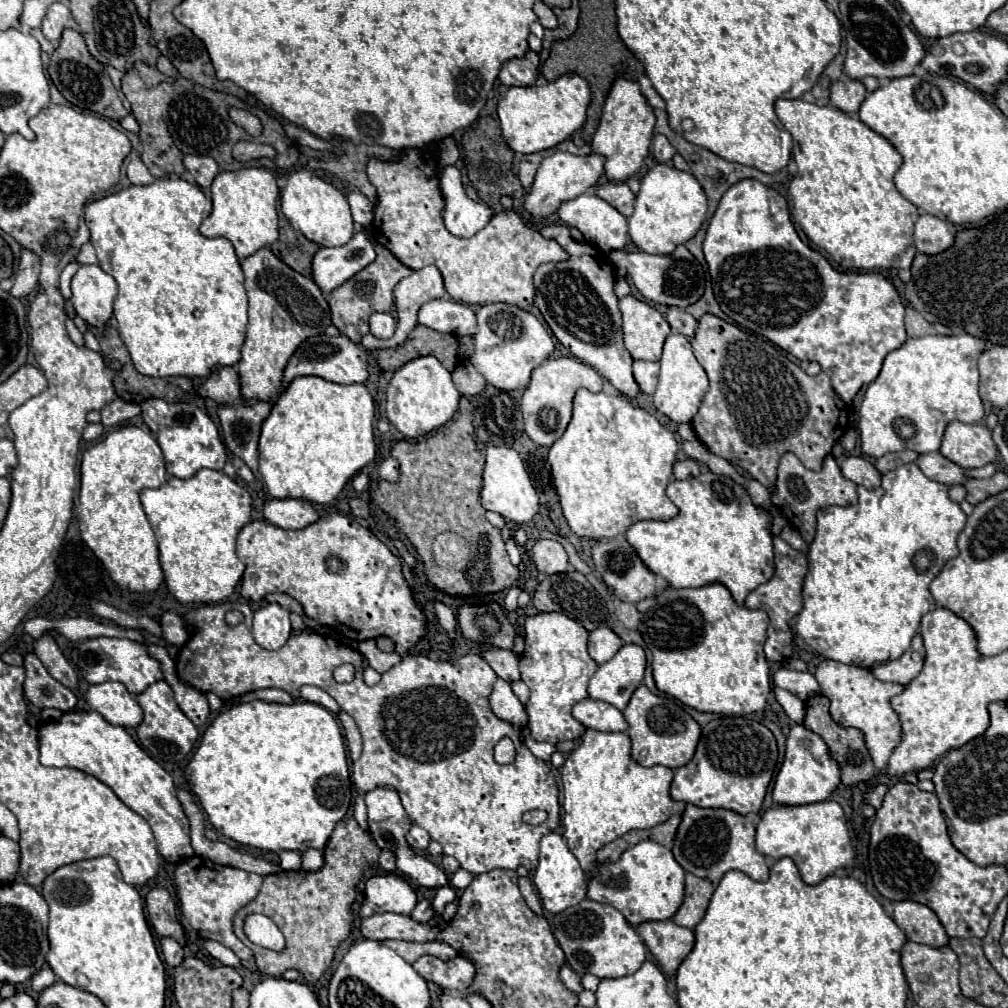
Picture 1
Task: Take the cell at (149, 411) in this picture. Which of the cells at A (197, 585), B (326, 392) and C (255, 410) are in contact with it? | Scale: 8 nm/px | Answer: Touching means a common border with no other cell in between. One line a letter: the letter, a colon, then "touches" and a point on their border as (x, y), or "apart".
A: touches (195, 474)
B: apart
C: touches (222, 441)

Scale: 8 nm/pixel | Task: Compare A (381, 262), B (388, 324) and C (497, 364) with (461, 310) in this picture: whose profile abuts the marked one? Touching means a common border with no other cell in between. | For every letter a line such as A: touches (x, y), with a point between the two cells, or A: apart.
A: apart
B: apart
C: touches (476, 324)

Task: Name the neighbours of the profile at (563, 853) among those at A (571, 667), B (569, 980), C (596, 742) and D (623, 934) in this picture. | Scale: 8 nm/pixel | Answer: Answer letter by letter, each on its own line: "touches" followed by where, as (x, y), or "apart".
A: apart
B: apart
C: touches (573, 855)
D: touches (569, 906)

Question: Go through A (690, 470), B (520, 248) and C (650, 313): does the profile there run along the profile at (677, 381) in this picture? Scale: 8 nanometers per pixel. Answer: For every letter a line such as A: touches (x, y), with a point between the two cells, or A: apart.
A: apart
B: apart
C: touches (662, 347)

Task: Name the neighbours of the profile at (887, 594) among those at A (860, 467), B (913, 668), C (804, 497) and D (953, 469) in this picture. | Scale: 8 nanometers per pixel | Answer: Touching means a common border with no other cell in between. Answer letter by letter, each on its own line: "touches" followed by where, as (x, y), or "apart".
A: touches (871, 489)
B: touches (899, 656)
C: touches (833, 505)
D: touches (929, 477)

